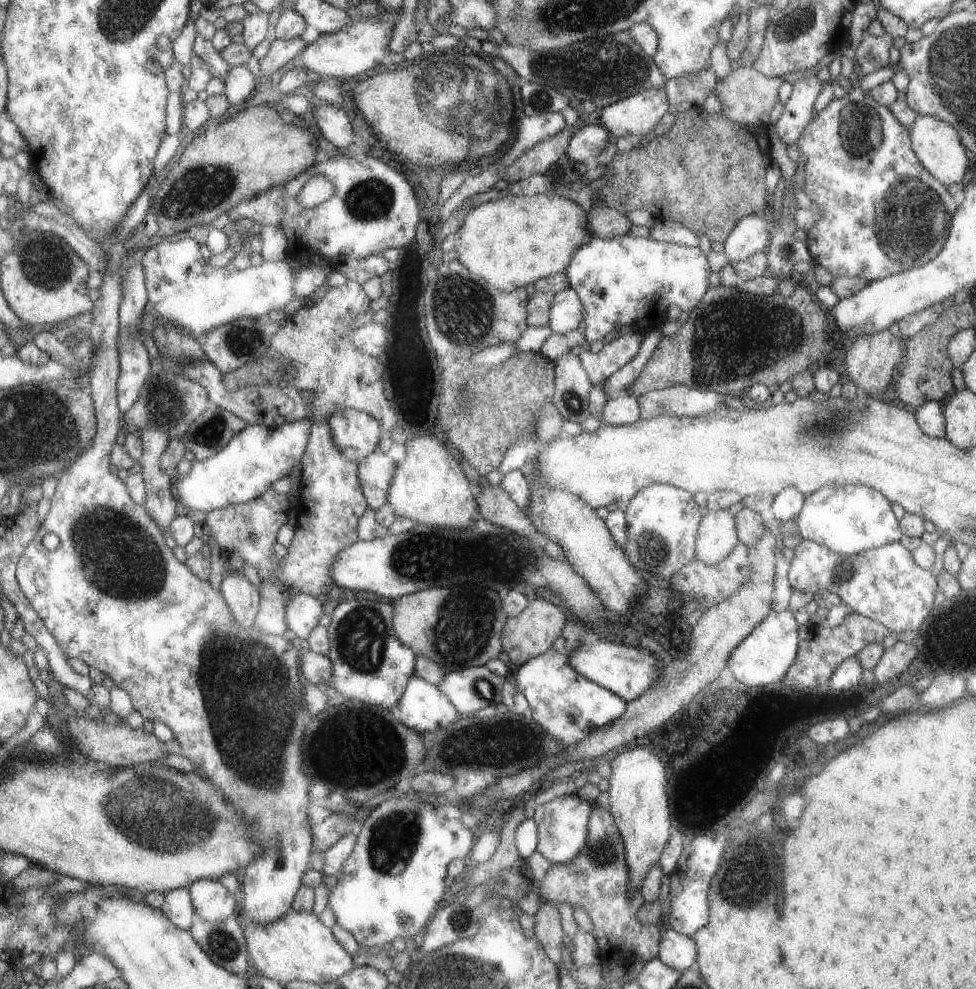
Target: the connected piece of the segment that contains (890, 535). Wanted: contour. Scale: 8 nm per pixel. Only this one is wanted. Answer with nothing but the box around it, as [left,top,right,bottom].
[794,486,903,556]

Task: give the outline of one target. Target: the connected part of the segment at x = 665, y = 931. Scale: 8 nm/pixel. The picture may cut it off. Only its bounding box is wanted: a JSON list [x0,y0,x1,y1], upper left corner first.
[656,928,695,972]

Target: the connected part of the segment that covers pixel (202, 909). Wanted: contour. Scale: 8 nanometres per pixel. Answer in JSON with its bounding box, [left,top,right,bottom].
[189,880,237,923]

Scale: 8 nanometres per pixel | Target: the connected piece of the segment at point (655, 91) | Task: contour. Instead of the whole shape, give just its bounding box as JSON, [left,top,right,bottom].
[599,86,669,140]

